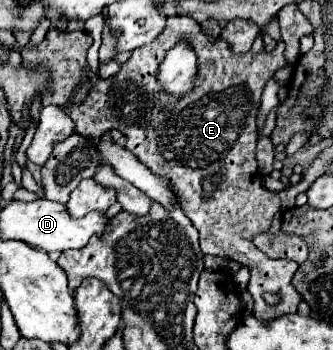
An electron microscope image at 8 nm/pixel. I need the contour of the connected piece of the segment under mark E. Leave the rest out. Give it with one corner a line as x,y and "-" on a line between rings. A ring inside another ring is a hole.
168,16
168,24
166,24
164,32
160,34
160,38
148,46
136,48
132,52
132,58
124,64
124,68
118,74
110,76
108,80
96,76
90,70
90,66
86,62
88,42
90,42
90,34
84,30
58,32
56,28
50,28
44,42
40,42
34,48
20,48
20,54
22,54
24,62
28,62
28,66
44,64
52,70
52,94
48,94
44,98
44,104
54,104
54,106
64,108
68,112
68,116
74,120
76,132
80,132
82,136
102,136
108,130
120,130
126,136
124,146
132,154
136,154
150,170
160,174
160,178
166,178
170,182
174,194
182,202
182,210
186,212
186,216
192,220
192,224
200,232
202,252
214,254
214,256
226,256
230,260
244,264
250,270
252,286
248,284
248,290
254,296
254,302
256,302
254,316
260,322
270,322
274,318
284,316
284,306
288,306
288,308
292,308
292,312
296,312
296,306
302,298
292,286
292,274
296,272
298,264
290,262
290,260
272,260
262,250
258,250
250,240
256,232
266,232
274,214
280,210
278,194
274,194
262,186
262,174
258,172
254,150
256,150
256,140
258,140
256,114
260,108
262,88
268,82
268,78
274,76
276,70
288,66
288,62
284,58
284,42
278,42
278,46
272,52
262,50
260,54
252,54
252,52
236,54
228,48
228,44
222,38
212,38
212,36
204,34
196,20
192,20
188,16
-
182,38
192,46
192,50
198,56
198,74
194,80
194,88
188,94
182,94
176,98
160,86
156,72
158,72
158,66
164,60
166,52
172,46
176,46
176,42
180,42
-
82,72
90,80
88,96
82,104
70,106
72,92
76,90
76,82
82,78
-
264,292
278,294
282,298
282,302
278,306
270,308
262,298

